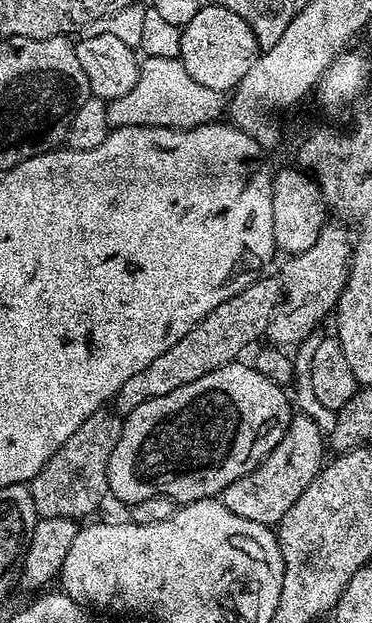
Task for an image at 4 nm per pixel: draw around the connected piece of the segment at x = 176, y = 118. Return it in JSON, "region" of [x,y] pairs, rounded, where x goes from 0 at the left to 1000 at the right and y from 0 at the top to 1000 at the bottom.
{"region":[[[387,91],[376,101],[371,128],[358,141],[296,162],[285,193],[296,204],[333,205],[347,201],[422,201],[427,205],[524,205],[548,197],[575,197],[610,173],[608,152],[522,132],[478,91]]]}

